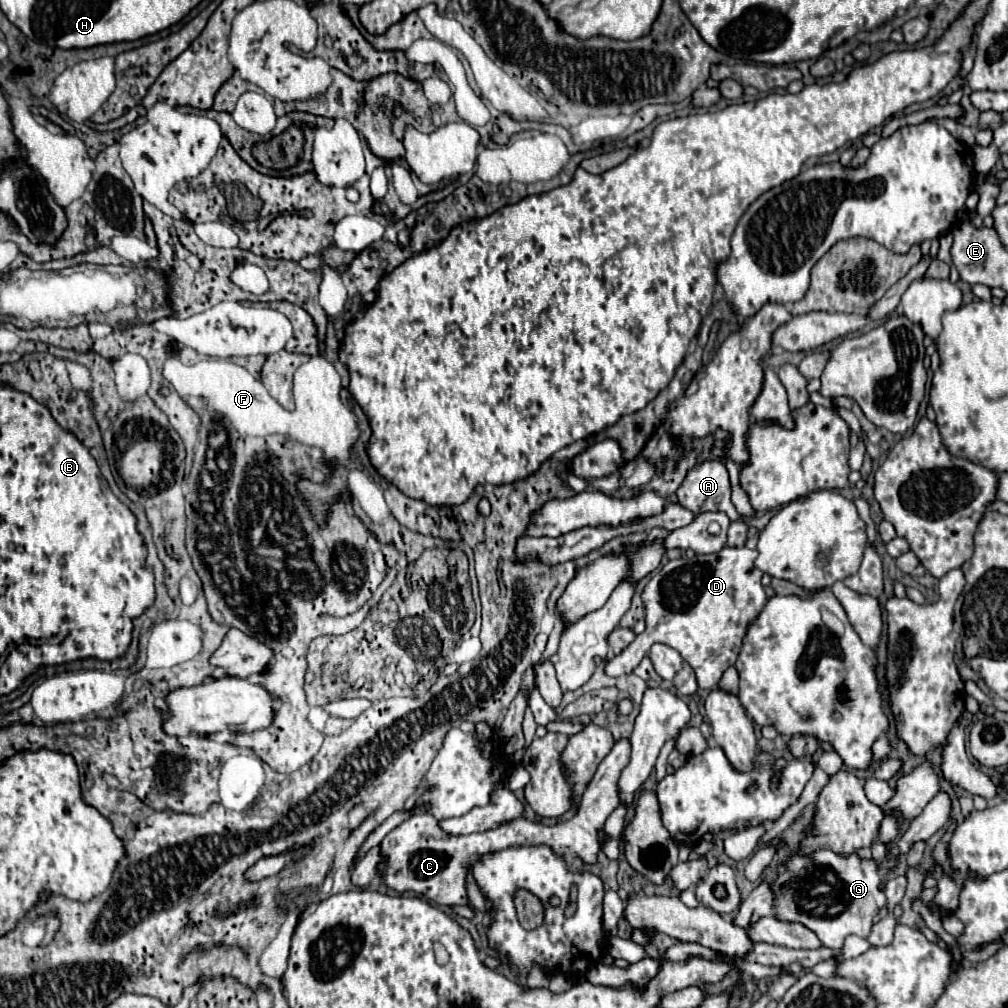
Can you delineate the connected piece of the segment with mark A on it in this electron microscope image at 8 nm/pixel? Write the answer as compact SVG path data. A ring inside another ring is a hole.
M709 461L709 463L701 463L701 465L693 467L693 469L687 473L683 485L679 487L677 499L679 499L679 505L689 509L695 514L717 511L727 513L731 521L745 519L749 525L757 527L759 531L767 525L767 521L769 521L771 515L773 515L771 511L765 511L765 513L761 513L761 517L747 519L747 517L743 517L743 515L739 515L739 513L735 511L735 507L733 507L733 503L731 503L731 483L729 483L729 473L727 473L727 469L725 469L725 465L723 465L721 461Z

